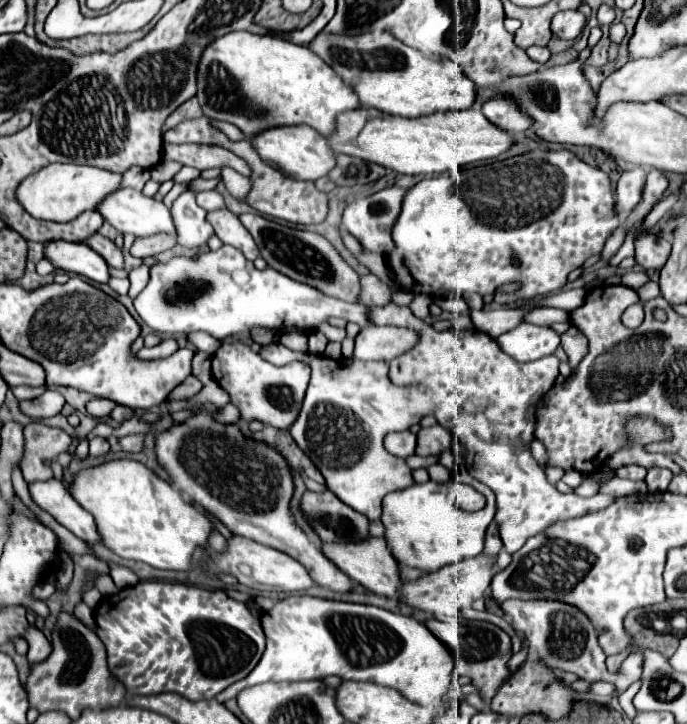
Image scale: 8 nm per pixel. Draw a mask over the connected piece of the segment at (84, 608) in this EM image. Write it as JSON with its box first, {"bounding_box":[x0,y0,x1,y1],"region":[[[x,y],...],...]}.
{"bounding_box":[73,601,93,629],"region":[[[79,601],[75,605],[75,611],[73,613],[75,613],[75,617],[79,617],[85,625],[89,625],[93,629],[93,609],[89,605],[85,605],[83,601]]]}

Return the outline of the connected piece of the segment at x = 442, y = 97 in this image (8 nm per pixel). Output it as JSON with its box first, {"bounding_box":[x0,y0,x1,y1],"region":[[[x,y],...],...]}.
{"bounding_box":[309,33,479,117],"region":[[[319,33],[311,43],[309,49],[313,49],[325,63],[333,65],[341,77],[345,77],[347,85],[353,85],[361,97],[363,107],[375,107],[389,115],[401,115],[401,117],[423,117],[433,113],[447,113],[447,111],[465,111],[471,109],[479,101],[479,93],[475,83],[463,73],[463,69],[449,61],[449,59],[429,59],[417,49],[411,49],[397,41],[391,33],[363,33],[361,37],[325,37],[325,33]]]}

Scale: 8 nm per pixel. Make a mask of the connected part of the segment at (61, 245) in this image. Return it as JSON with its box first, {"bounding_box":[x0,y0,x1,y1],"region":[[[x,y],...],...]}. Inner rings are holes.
{"bounding_box":[45,241,111,283],"region":[[[53,241],[45,247],[45,257],[51,259],[57,269],[79,273],[97,283],[109,283],[111,279],[107,261],[85,243]]]}

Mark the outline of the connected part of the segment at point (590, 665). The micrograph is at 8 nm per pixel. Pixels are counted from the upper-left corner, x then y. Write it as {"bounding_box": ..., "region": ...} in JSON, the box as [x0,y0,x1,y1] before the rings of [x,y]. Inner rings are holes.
{"bounding_box":[501,599,643,691],"region":[[[507,599],[501,603],[501,609],[511,615],[511,625],[517,633],[523,633],[523,637],[529,643],[529,649],[539,655],[545,665],[561,671],[569,671],[579,675],[585,681],[609,681],[615,683],[621,691],[627,689],[633,682],[639,680],[642,673],[643,656],[632,654],[623,661],[620,673],[612,674],[605,667],[607,655],[597,643],[597,631],[591,623],[591,619],[577,607],[567,605],[563,601],[549,601],[549,599]]]}

